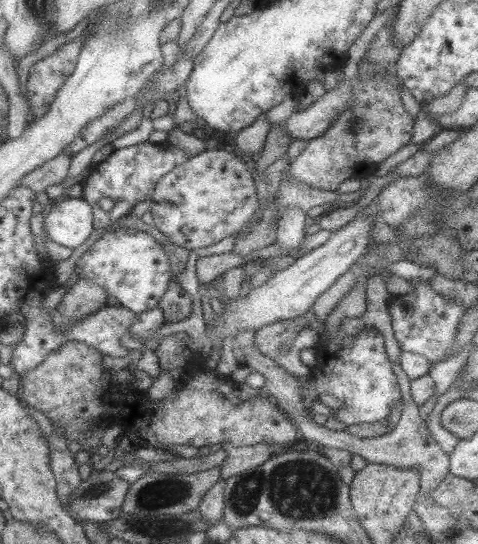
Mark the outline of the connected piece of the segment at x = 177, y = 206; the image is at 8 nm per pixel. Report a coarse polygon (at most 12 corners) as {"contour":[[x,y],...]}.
{"contour":[[206,150],[151,196],[154,226],[206,248],[246,226],[256,184],[237,152]]}

